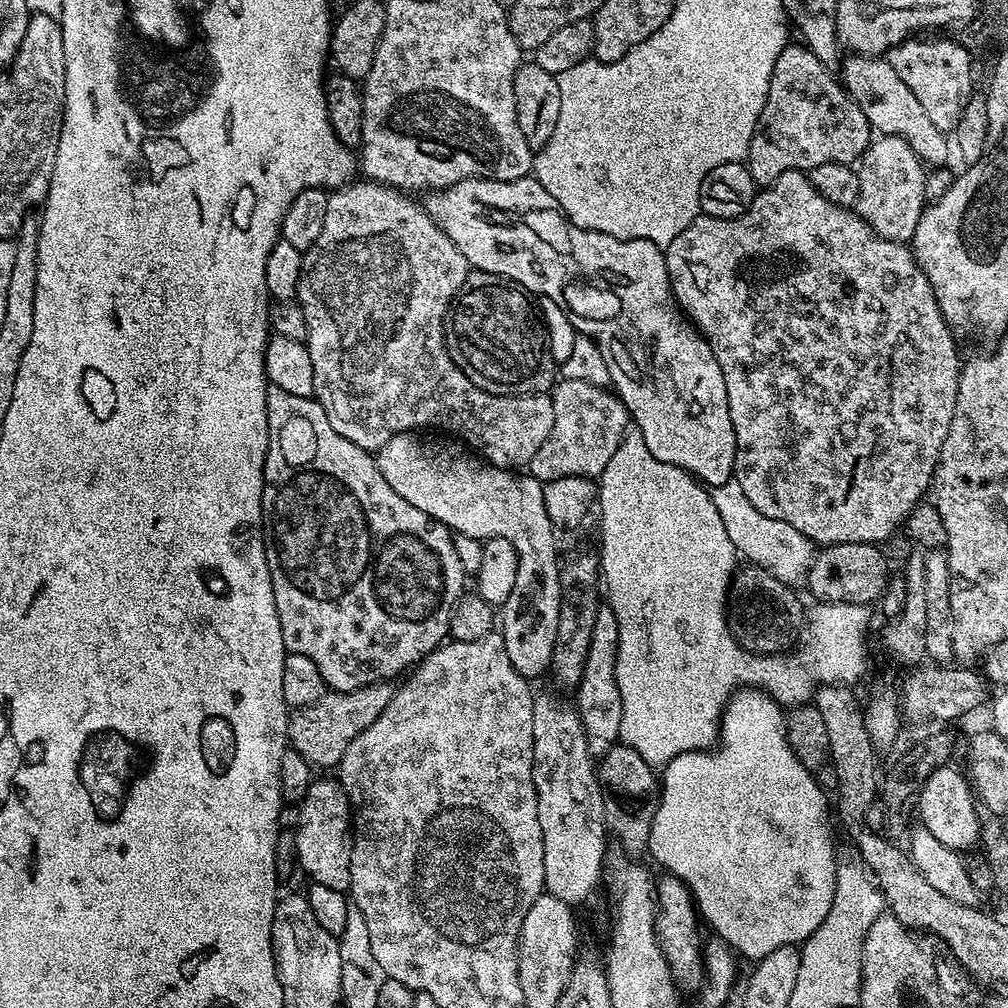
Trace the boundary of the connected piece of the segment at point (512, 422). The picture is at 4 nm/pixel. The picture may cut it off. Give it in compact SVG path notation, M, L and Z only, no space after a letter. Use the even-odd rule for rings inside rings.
M353 182L337 188L329 195L326 202L326 223L322 225L322 234L318 234L318 242L310 246L304 253L302 262L302 274L296 287L296 300L300 305L302 314L306 314L306 330L308 331L308 353L310 363L314 365L314 398L326 410L326 418L330 418L330 426L342 434L342 438L350 438L354 446L362 446L366 451L375 453L390 438L394 438L399 432L411 432L413 430L428 430L424 428L441 428L444 432L453 432L457 441L463 442L473 453L479 454L488 463L509 470L527 469L529 462L538 454L538 446L546 442L550 430L554 426L554 406L552 397L548 394L533 394L530 396L495 396L470 382L466 374L452 359L448 348L444 345L444 325L448 319L448 309L460 291L462 282L466 282L470 271L470 265L446 238L446 234L440 229L419 203L411 204L407 195L401 191L389 188L385 184L375 182Z

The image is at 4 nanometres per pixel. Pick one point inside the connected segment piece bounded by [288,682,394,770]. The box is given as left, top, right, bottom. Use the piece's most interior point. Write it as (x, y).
(321, 732)

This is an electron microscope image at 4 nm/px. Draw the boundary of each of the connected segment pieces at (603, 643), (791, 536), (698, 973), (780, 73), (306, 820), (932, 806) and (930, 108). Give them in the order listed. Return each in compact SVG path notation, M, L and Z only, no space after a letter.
M602 606L594 622L594 638L590 638L590 652L582 670L580 684L574 690L574 707L582 722L586 746L593 758L607 754L620 740L622 726L622 694L618 694L616 681L616 655L618 654L618 620L612 609Z
M733 478L726 483L715 484L709 489L711 502L722 520L722 526L735 546L737 553L747 563L766 570L772 577L791 588L798 588L807 581L809 566L815 559L816 546L800 530L787 522L767 518L754 508L738 481Z
M671 874L661 877L656 880L656 939L660 941L660 949L673 980L681 989L696 990L704 983L705 978L702 939L700 940L702 924L698 919L698 909L692 893L681 880Z
M789 42L774 62L766 103L750 138L746 167L757 185L767 186L790 170L804 172L826 162L859 161L873 139L866 114L845 92L843 83L803 43Z
M313 779L312 785L306 790L306 794L298 805L300 813L296 816L296 858L301 873L305 872L307 878L313 884L330 886L330 890L338 890L347 893L350 889L350 854L352 853L352 807L348 805L348 799L344 793L344 787L339 779L320 780Z
M952 767L938 768L926 778L919 794L919 823L926 830L930 830L930 834L934 834L934 838L938 838L942 846L964 854L975 849L980 839L978 804L965 773L961 769L959 772L958 769Z
M909 38L889 48L886 53L888 64L894 66L894 74L898 74L898 78L902 78L902 82L906 82L906 86L910 86L910 91L914 93L914 98L918 98L922 110L926 110L930 122L934 122L934 126L938 126L938 130L942 130L946 134L955 133L958 121L962 118L962 110L966 110L966 102L974 94L974 88L972 88L972 63L974 63L974 57L955 39L916 39L920 38Z

